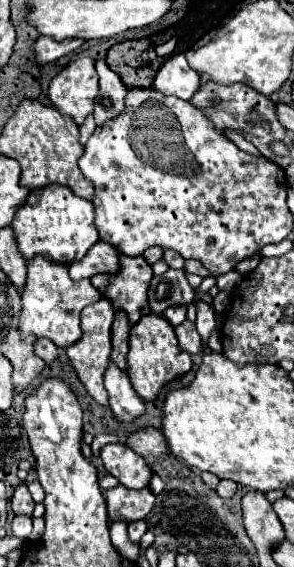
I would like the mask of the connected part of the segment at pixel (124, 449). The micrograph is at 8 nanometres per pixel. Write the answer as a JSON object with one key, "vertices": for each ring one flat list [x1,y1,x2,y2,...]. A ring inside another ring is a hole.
{"vertices":[[106,444,100,452,104,468,118,478,118,482,126,488,146,488,152,478,152,470,146,460,136,454,126,444]]}

